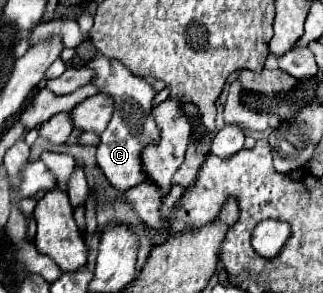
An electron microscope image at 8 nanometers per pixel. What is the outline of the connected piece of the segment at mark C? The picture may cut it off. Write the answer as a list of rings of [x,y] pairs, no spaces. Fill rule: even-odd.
[[[96,52],[96,56],[90,62],[86,62],[84,66],[94,70],[94,78],[90,80],[90,84],[98,88],[98,94],[104,94],[114,100],[114,112],[112,112],[108,128],[104,130],[104,134],[100,138],[96,160],[98,160],[98,166],[102,168],[104,176],[108,178],[108,182],[116,190],[124,192],[146,180],[146,176],[142,174],[142,168],[140,168],[140,152],[146,142],[158,140],[158,128],[154,124],[154,118],[150,118],[152,98],[156,92],[144,78],[134,76],[120,60],[112,60],[112,58],[104,56],[102,52]]]

